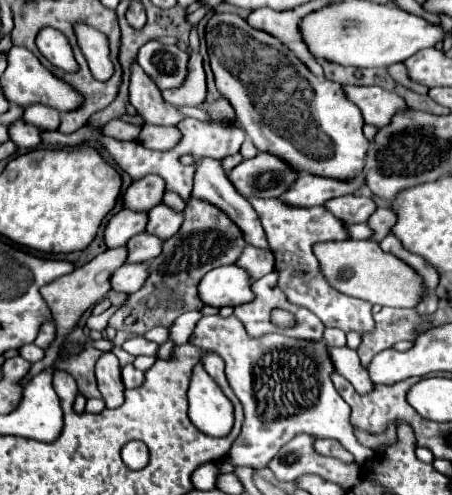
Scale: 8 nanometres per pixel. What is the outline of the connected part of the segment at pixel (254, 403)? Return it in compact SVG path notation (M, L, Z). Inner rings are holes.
M213 315L203 317L195 325L189 343L203 353L217 353L225 361L227 381L233 393L241 399L245 421L239 437L225 457L233 467L267 467L283 443L291 441L299 433L313 437L333 437L341 441L343 447L353 453L357 463L369 463L375 459L375 451L359 445L353 435L353 427L349 423L351 409L329 379L333 373L333 363L323 341L299 341L279 333L253 339L245 333L237 317L223 319Z

